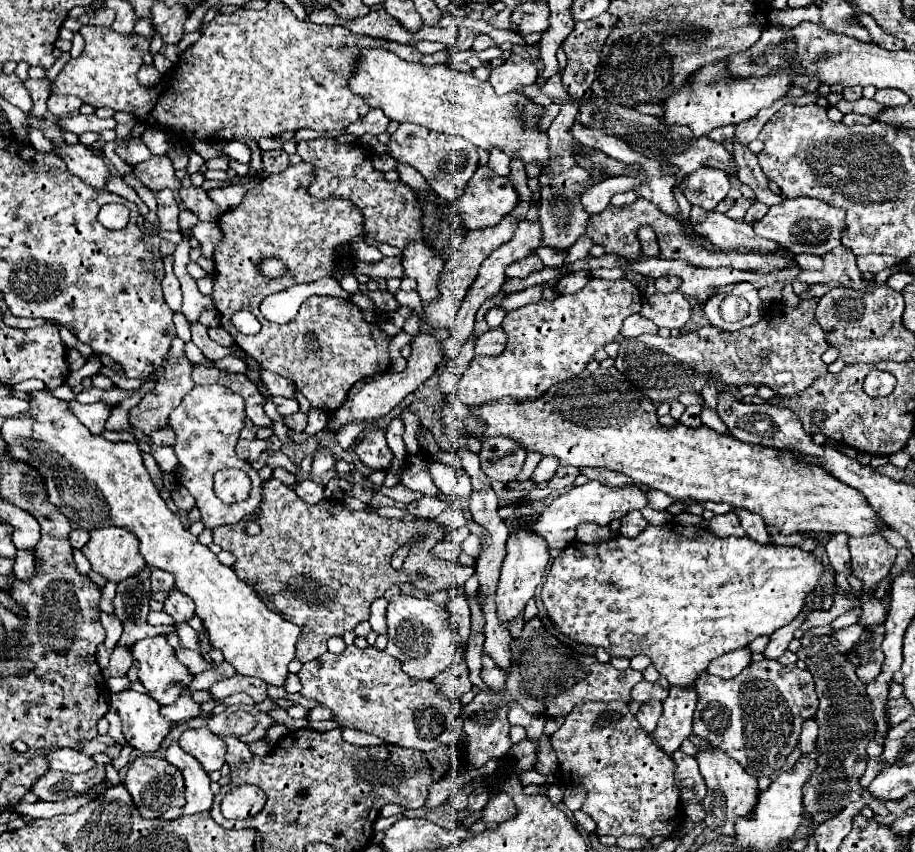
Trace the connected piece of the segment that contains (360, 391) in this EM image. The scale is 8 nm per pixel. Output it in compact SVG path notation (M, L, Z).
M419 332L419 336L411 342L411 358L407 360L407 368L401 374L383 372L379 376L371 376L371 378L365 378L365 380L353 384L353 388L347 394L347 400L341 404L341 408L337 408L333 420L329 422L329 430L337 432L343 424L363 422L363 420L371 420L371 418L377 420L377 418L385 416L405 396L415 392L437 370L439 362L441 362L441 342L437 338L433 338L433 336L429 336L429 334Z

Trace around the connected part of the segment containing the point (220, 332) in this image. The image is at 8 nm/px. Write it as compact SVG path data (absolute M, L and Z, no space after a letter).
M209 328L209 338L221 346L233 346L233 338L223 328Z

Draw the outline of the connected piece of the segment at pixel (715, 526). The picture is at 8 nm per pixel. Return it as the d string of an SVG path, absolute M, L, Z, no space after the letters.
M735 512L713 516L713 520L707 522L709 530L721 538L725 536L745 536L745 530L739 524L739 516Z

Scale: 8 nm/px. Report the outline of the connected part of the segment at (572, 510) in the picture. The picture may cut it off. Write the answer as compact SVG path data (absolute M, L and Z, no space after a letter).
M589 480L583 486L573 486L567 494L559 496L555 502L551 502L539 516L537 524L531 526L533 532L541 534L541 538L547 540L549 548L567 548L571 540L575 538L575 528L581 522L595 522L599 526L607 526L615 518L623 518L631 510L641 510L647 506L647 496L639 486L605 486L597 480Z

